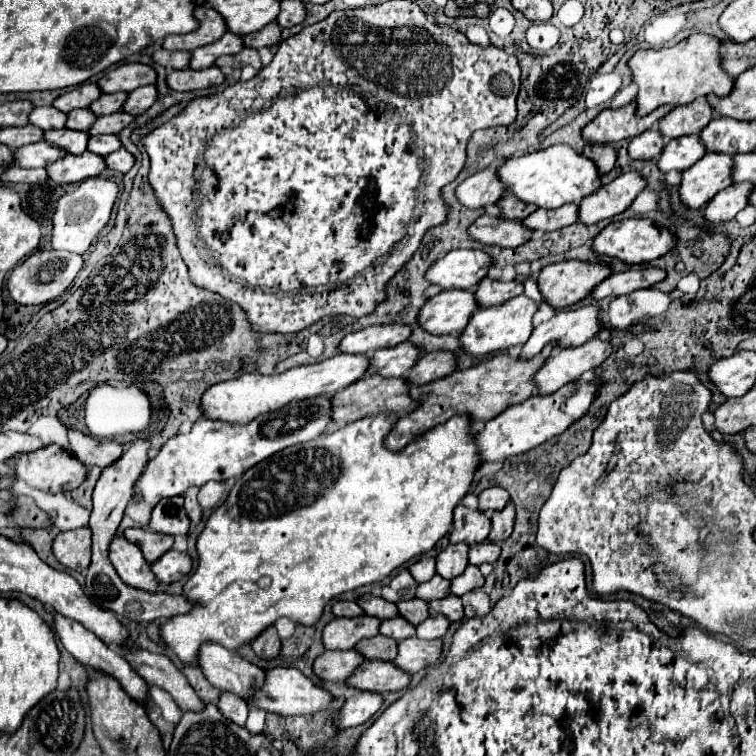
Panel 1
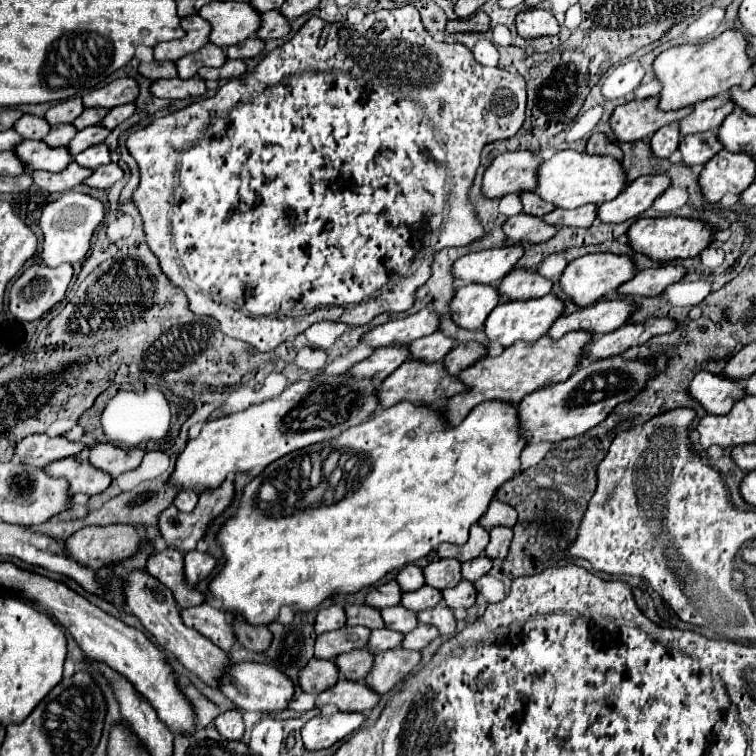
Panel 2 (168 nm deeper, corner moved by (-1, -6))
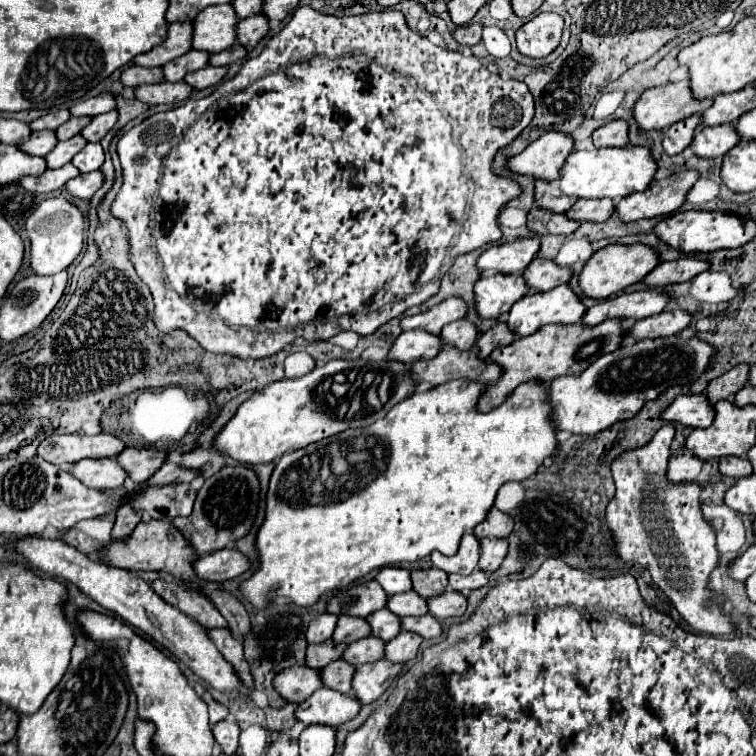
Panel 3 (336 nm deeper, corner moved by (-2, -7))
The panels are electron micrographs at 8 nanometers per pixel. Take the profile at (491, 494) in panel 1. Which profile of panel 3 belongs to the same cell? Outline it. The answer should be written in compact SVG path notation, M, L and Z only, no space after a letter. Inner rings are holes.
M494 508L494 510L490 510L490 518L486 518L486 522L482 522L474 528L474 536L478 540L482 540L482 538L508 538L512 528L514 528L514 520L508 514Z

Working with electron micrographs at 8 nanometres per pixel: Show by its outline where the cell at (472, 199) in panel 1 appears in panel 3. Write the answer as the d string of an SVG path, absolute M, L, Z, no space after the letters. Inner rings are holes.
M546 132L522 154L508 160L508 168L518 174L532 174L542 180L558 180L560 170L574 148L574 140L564 132Z

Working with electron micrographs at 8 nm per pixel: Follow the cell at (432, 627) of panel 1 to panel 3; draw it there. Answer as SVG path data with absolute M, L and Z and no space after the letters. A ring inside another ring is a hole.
M404 630L392 638L390 642L386 642L384 646L384 658L388 662L398 662L398 664L404 664L404 662L410 662L416 652L418 652L418 646L422 644L422 638L418 638L416 634L406 634Z

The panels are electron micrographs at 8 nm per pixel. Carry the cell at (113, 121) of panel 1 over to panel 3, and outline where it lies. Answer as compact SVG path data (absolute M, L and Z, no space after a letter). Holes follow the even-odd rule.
M76 134L74 138L70 138L66 142L58 142L54 146L54 150L50 150L50 154L46 154L46 158L44 158L46 166L54 170L54 168L60 168L60 166L68 164L72 160L72 156L76 152L80 152L84 146L86 146L86 140L80 134Z

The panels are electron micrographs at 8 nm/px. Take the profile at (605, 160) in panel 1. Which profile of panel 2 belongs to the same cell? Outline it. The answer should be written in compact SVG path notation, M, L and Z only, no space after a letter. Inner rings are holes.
M595 133L595 135L591 135L591 139L587 141L587 153L589 155L611 155L611 157L615 157L615 159L623 159L623 153L621 153L621 149L617 147L617 143L613 143L613 141L609 141L605 135L601 135L601 133Z

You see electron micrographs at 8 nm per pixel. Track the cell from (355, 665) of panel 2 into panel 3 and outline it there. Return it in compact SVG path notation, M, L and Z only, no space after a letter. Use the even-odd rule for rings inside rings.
M342 658L320 670L322 684L340 694L350 694L352 676L354 676L354 668L348 662L342 662Z

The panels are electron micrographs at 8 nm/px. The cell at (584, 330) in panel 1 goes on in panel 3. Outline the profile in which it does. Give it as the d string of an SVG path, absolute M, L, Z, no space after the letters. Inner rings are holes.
M636 290L626 292L618 298L604 300L596 306L592 306L586 312L586 318L582 318L584 324L596 326L608 318L624 318L624 320L642 320L646 316L660 314L668 304L672 302L672 294L664 290Z

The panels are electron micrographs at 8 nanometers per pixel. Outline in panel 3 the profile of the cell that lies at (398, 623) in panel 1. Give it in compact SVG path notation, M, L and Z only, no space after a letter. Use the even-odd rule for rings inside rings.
M368 636L368 638L362 638L354 644L348 644L342 658L346 662L350 662L352 666L360 666L360 664L366 664L366 662L376 662L376 660L382 658L382 646L384 646L384 642L378 642L378 638Z

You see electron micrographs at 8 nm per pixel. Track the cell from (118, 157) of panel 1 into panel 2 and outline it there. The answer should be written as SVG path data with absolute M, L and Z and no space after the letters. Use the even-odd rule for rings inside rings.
M109 163L109 165L101 165L93 171L93 175L89 179L85 179L85 185L89 187L101 187L101 189L109 189L111 185L115 185L117 181L123 179L123 169L117 163Z

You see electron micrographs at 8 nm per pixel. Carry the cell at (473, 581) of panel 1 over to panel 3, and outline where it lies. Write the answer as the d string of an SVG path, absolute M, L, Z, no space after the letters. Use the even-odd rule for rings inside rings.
M444 592L440 596L426 600L426 604L428 604L428 614L432 614L438 620L448 616L462 616L466 610L466 598L458 592Z

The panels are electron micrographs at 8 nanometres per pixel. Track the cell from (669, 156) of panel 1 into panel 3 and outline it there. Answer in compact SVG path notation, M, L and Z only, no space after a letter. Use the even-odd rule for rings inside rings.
M722 124L722 126L698 126L692 150L702 158L718 158L724 156L728 150L732 150L740 142L738 132L734 132L734 126Z

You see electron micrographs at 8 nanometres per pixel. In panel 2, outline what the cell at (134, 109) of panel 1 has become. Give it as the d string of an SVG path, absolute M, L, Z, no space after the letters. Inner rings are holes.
M125 103L125 105L119 105L119 107L113 107L107 117L101 121L101 125L109 127L109 129L115 129L117 125L121 125L125 119L129 119L133 113L135 113L135 103Z

